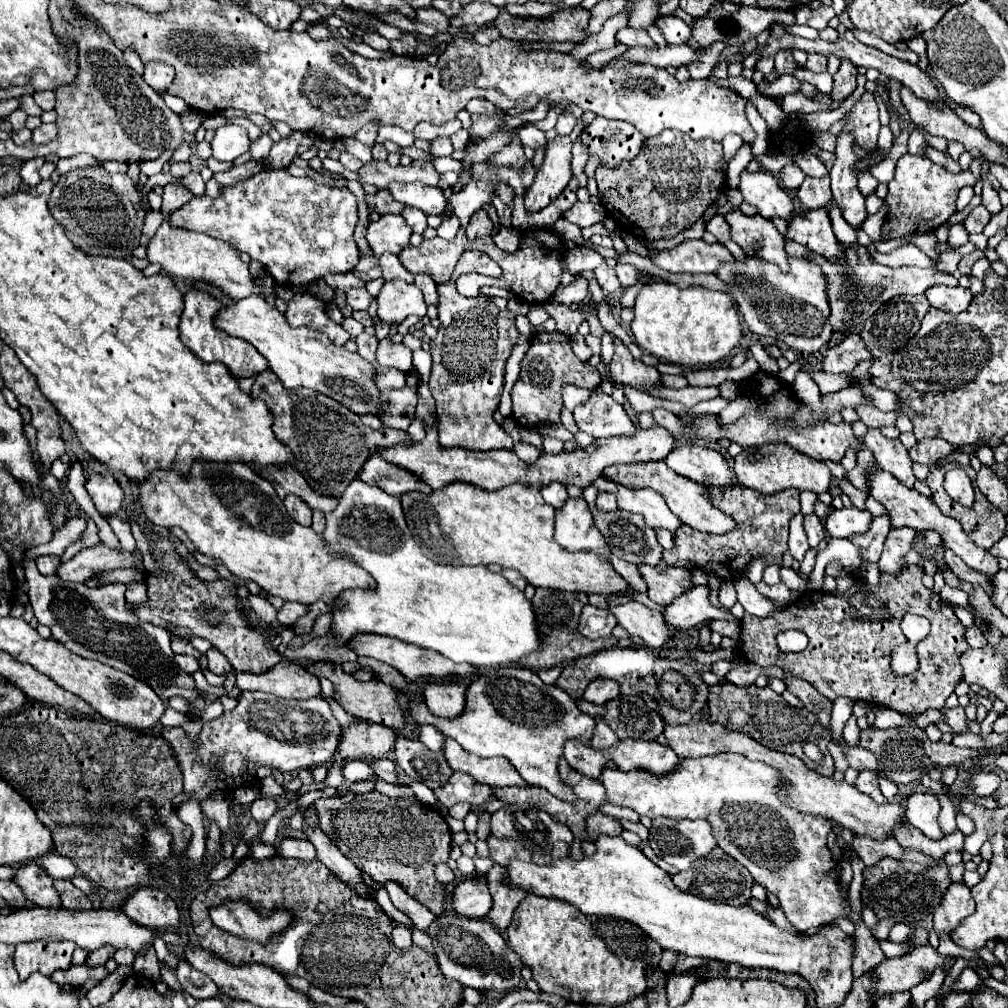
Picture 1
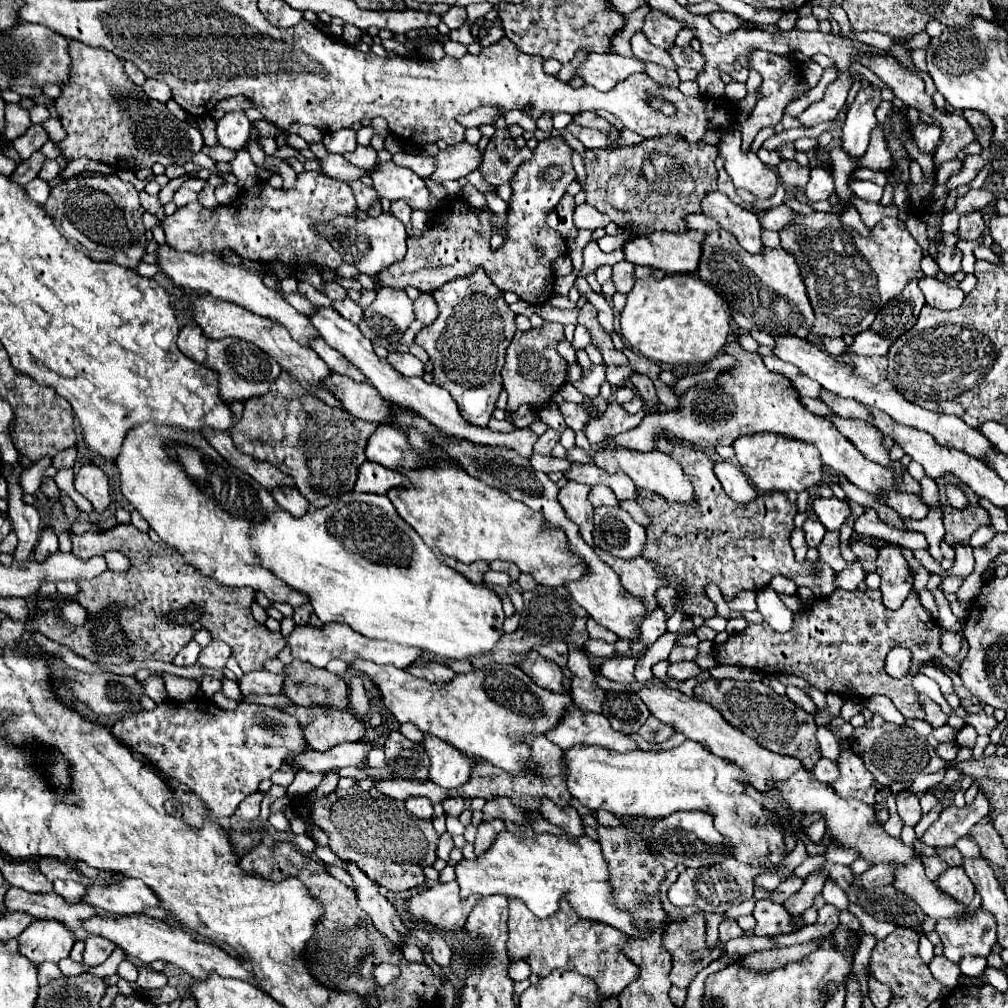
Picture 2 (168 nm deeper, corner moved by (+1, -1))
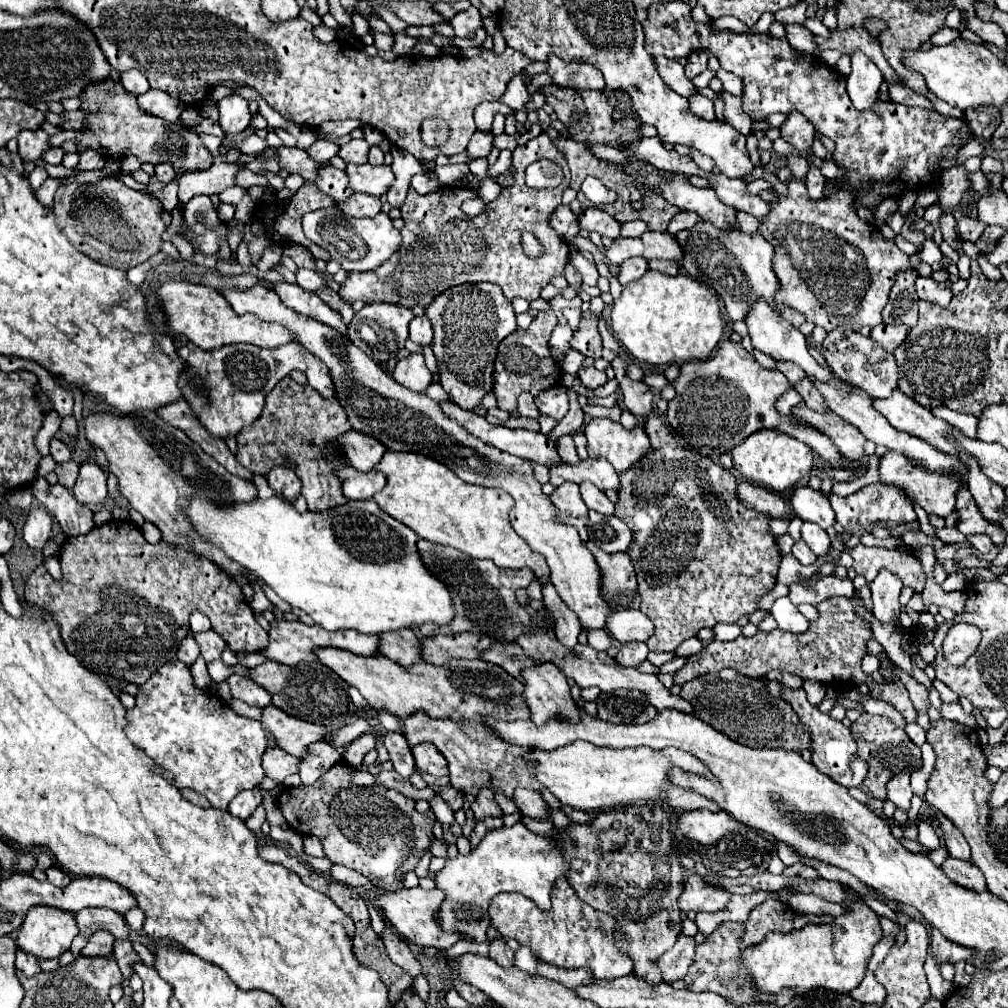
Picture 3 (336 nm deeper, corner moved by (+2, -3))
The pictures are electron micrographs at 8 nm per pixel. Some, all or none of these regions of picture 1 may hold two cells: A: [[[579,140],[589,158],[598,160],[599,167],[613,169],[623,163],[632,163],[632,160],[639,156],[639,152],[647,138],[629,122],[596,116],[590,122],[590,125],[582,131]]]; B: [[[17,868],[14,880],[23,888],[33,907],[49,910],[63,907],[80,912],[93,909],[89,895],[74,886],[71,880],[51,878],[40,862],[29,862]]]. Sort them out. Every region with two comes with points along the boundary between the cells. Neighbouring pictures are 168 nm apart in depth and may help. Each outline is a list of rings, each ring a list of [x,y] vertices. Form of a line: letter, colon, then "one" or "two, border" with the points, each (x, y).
A: one
B: two, border (54, 879), (53, 884), (59, 893), (60, 903), (63, 906)

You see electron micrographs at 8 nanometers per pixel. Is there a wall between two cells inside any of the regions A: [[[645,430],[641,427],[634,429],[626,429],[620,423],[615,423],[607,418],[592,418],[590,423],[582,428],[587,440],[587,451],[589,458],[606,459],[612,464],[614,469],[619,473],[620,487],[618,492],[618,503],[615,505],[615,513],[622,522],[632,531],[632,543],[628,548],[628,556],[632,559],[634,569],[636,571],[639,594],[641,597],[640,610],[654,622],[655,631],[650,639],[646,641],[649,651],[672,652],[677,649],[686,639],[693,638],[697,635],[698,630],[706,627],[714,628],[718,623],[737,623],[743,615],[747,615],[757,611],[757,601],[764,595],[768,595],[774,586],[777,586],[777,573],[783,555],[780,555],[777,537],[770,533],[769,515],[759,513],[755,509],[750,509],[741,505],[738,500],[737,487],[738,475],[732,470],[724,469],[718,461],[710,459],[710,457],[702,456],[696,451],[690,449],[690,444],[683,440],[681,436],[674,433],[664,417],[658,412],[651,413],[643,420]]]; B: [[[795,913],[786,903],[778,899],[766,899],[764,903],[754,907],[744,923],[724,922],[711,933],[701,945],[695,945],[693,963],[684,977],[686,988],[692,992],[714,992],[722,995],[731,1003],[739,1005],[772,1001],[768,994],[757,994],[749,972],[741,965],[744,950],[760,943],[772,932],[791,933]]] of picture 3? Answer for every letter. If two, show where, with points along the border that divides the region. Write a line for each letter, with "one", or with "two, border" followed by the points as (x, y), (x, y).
A: two, border (645, 430), (650, 444), (649, 451), (632, 466), (619, 474)
B: one

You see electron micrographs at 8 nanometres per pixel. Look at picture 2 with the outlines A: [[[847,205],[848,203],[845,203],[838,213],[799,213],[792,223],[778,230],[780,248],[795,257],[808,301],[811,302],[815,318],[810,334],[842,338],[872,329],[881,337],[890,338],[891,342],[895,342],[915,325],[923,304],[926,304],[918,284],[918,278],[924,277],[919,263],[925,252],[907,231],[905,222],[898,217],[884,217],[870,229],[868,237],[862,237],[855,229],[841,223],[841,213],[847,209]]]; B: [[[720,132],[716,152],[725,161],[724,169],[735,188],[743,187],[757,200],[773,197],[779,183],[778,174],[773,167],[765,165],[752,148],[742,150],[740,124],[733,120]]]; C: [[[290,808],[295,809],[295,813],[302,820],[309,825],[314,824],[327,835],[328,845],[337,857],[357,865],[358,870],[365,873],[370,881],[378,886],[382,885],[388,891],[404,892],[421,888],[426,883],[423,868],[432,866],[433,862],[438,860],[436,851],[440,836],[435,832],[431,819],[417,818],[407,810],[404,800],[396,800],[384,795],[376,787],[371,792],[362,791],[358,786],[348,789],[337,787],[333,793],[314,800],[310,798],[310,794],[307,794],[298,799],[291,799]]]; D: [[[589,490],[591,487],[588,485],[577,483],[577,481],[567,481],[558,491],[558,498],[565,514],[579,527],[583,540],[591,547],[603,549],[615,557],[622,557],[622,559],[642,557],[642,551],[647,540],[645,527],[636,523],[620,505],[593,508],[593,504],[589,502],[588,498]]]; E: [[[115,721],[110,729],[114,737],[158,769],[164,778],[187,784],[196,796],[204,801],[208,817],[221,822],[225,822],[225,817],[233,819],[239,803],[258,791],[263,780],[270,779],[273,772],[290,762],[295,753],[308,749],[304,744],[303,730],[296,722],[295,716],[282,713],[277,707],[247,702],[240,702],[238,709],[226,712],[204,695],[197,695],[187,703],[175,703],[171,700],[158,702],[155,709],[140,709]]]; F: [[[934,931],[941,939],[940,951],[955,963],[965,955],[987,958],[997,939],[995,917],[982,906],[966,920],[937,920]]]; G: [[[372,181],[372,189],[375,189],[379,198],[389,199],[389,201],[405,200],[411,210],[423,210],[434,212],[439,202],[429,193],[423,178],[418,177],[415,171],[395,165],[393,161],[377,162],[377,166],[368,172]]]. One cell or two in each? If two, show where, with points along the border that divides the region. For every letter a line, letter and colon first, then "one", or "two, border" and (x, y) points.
A: two, border (917, 279), (912, 277), (896, 295), (878, 310), (870, 328)
B: one
C: one
D: two, border (594, 508), (593, 529), (591, 533), (595, 546)
E: one
F: one
G: one

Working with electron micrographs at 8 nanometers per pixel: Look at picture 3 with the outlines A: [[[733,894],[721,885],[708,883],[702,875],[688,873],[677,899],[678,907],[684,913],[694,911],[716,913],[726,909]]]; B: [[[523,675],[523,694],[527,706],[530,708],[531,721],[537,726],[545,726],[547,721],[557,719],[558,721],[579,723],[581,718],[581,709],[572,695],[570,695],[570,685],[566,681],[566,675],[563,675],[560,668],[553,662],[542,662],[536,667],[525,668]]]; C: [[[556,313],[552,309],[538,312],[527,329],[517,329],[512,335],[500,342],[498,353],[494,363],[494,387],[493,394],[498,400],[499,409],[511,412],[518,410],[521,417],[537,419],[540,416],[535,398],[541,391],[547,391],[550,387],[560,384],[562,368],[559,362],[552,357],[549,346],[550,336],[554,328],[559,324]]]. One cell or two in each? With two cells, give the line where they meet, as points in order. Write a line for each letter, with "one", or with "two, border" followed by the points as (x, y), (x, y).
A: one
B: one
C: two, border (534, 398), (527, 391), (522, 392), (517, 397), (517, 408)

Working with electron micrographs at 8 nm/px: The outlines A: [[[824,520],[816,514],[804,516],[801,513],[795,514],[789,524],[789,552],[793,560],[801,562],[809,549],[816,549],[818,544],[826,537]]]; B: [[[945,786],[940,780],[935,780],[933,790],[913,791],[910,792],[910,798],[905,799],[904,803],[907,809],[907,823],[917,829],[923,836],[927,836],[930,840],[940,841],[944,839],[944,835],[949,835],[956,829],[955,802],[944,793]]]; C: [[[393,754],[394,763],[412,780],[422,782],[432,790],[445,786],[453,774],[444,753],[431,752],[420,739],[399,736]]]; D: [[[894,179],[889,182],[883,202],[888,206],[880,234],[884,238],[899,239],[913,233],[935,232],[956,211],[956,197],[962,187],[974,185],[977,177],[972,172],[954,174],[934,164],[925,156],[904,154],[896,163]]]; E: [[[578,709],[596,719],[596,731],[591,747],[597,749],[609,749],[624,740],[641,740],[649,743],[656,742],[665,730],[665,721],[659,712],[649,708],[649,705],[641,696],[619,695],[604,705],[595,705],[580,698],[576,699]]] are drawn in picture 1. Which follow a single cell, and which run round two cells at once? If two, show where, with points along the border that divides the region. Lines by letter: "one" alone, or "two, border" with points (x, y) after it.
A: two, border (804, 516), (803, 527), (810, 548)
B: two, border (935, 791), (940, 806), (938, 813), (939, 827), (944, 834)
C: one
D: one
E: two, border (595, 718), (599, 717), (619, 740)

